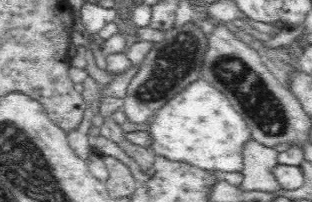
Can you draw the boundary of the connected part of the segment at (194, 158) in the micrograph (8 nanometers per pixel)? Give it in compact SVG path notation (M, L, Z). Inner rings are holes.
M198 78L186 86L186 90L168 100L164 108L160 108L149 121L148 133L153 152L210 171L240 172L243 166L242 146L251 141L253 136L242 116L218 90Z

